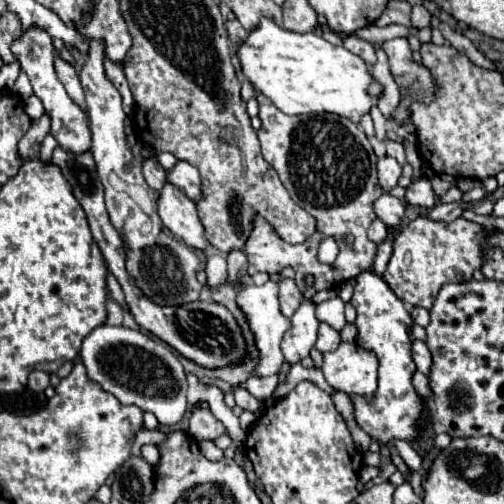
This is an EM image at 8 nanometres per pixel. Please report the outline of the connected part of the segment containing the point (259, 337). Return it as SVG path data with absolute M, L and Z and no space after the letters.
M266 281L264 285L244 285L240 289L240 293L236 295L236 303L240 307L240 311L244 313L250 331L254 335L254 343L258 349L258 361L254 367L254 375L256 377L268 377L268 375L276 375L284 355L282 355L282 337L290 327L290 319L286 319L280 313L280 305L278 305L278 283L274 281Z

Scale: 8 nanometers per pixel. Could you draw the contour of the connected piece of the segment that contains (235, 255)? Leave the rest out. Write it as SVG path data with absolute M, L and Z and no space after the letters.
M232 249L228 253L228 279L236 281L246 273L246 265L248 265L248 257L242 249Z

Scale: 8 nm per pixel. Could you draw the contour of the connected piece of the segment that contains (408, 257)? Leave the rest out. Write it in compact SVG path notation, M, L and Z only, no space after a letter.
M418 217L398 233L394 241L394 253L382 277L398 299L414 307L430 309L434 295L444 283L472 279L472 273L482 265L480 249L484 247L484 239L484 227L462 217L452 223L438 223Z

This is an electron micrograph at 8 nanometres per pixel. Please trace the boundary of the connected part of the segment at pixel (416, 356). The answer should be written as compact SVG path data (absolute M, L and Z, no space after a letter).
M414 339L412 341L412 359L414 359L418 371L422 371L422 373L428 375L432 357L430 357L430 351L428 351L428 347L426 347L424 341L420 341L420 339Z

